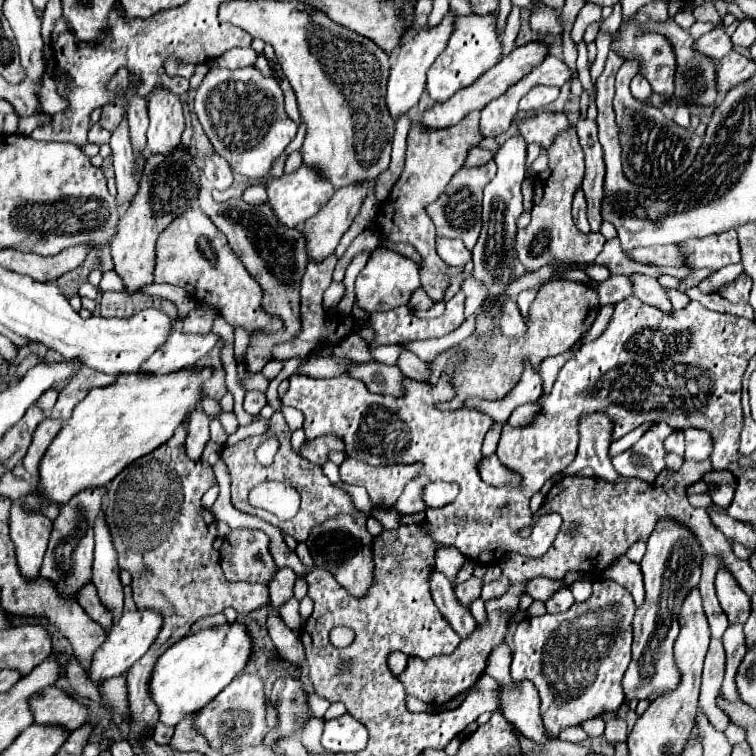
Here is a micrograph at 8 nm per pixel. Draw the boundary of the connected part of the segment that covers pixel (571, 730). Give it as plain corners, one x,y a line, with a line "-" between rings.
573,726
564,728
560,734
558,739
563,741
569,741
572,743
579,743
588,738
588,735
582,729
581,726

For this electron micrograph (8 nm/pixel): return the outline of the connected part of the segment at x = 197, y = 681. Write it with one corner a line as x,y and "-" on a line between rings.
239,622
201,630
167,648
157,658
149,678
149,694
159,708
159,722
175,726
189,712
207,706
245,668
249,654
251,636

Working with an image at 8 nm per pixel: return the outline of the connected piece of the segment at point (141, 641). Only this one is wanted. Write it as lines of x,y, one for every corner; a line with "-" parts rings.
135,610
135,612
125,612
119,622
113,624
113,628
107,634
107,640
95,650
91,668
87,672
89,680
95,684
101,684
103,680
109,680
113,676
125,674
153,644
155,636
159,634
161,628
161,616
151,610

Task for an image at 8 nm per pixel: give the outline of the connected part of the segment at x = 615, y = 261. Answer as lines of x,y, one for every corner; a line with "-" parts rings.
617,238
605,242
603,252
595,258
593,264
607,266
611,270
611,274
625,274
625,276
629,276
629,274
645,274
645,276
659,278
661,274
669,274
673,278
683,278
689,272
689,268
663,268
663,266
649,266
649,264
645,266
645,264
633,262
623,254
621,244
619,244

